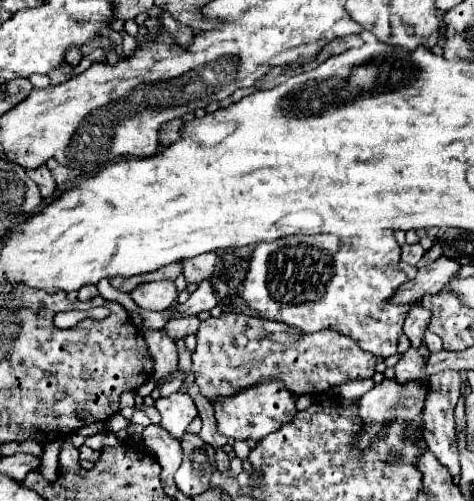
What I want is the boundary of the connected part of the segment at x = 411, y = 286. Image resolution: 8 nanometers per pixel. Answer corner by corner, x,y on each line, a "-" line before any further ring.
440,256
438,260
418,268
416,278
406,280
404,286
400,286
400,290
396,290
396,294
392,296
392,302
396,302
396,306
404,306
408,302
420,300
426,294
436,294
446,286
450,278
456,276
456,272
458,272
458,262

